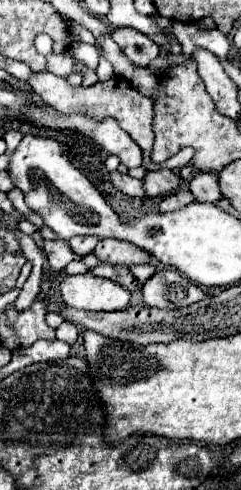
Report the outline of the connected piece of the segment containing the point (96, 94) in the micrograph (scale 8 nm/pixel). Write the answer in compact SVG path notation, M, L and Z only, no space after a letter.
M39 72L39 74L33 74L33 84L31 88L39 94L39 98L53 106L55 110L59 112L87 112L95 118L115 118L119 122L119 126L139 144L139 148L143 150L143 163L142 165L147 171L154 171L160 168L182 168L187 166L193 158L193 148L183 148L179 154L171 156L165 164L156 164L151 160L151 150L153 150L153 102L145 100L145 96L141 96L127 80L121 80L121 78L111 78L107 82L97 82L93 86L71 86L65 78L59 78L55 74L49 74L49 72Z

